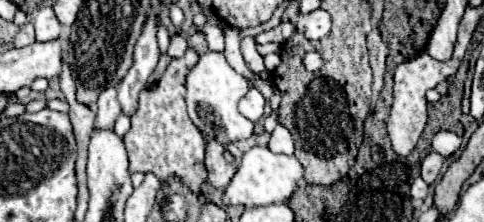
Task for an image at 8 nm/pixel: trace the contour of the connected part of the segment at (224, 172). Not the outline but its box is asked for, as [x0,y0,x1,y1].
[204,138,236,190]

